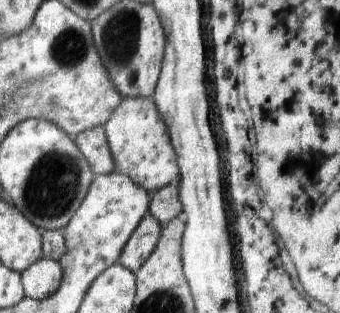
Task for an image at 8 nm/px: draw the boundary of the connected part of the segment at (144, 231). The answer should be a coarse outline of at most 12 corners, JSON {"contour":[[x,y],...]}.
{"contour":[[148,211],[128,239],[118,261],[136,273],[161,234]]}

